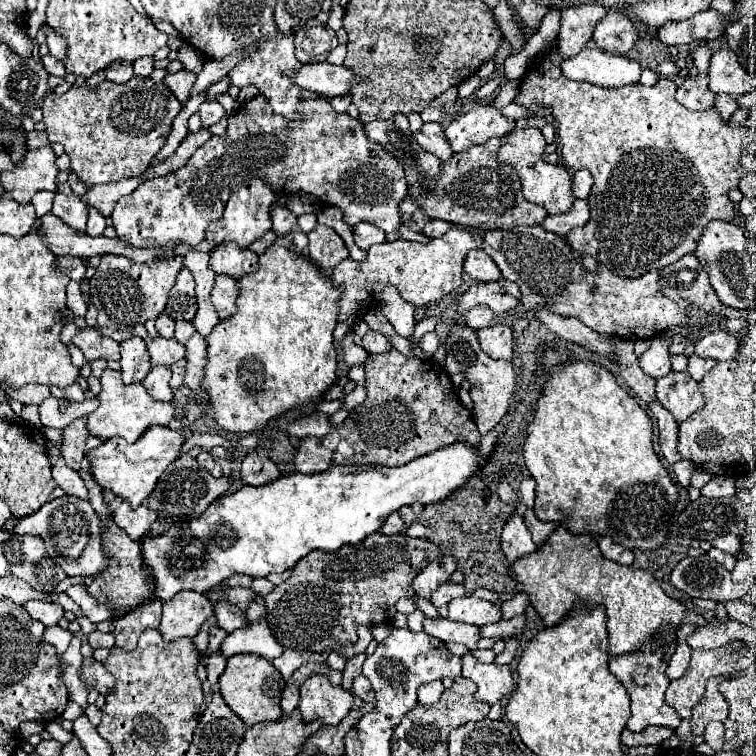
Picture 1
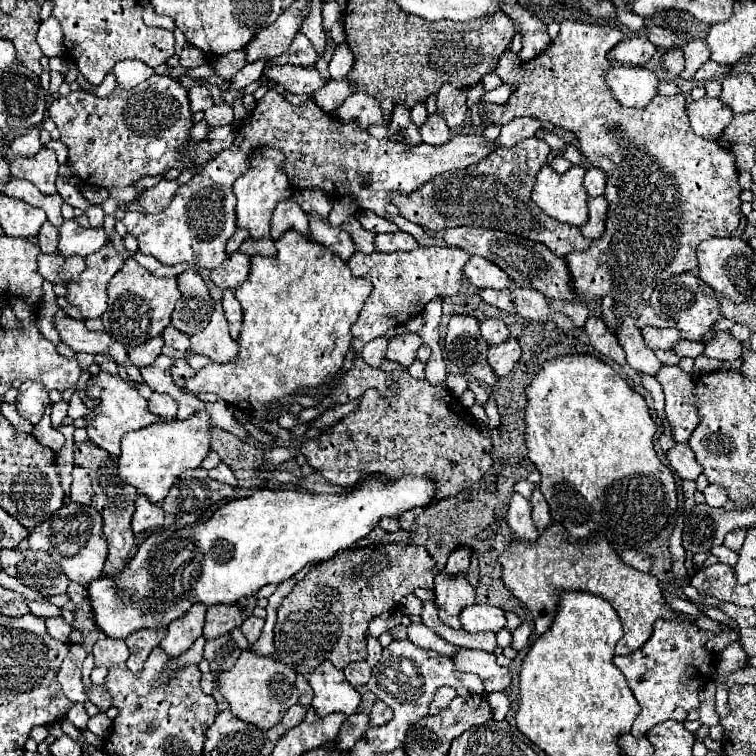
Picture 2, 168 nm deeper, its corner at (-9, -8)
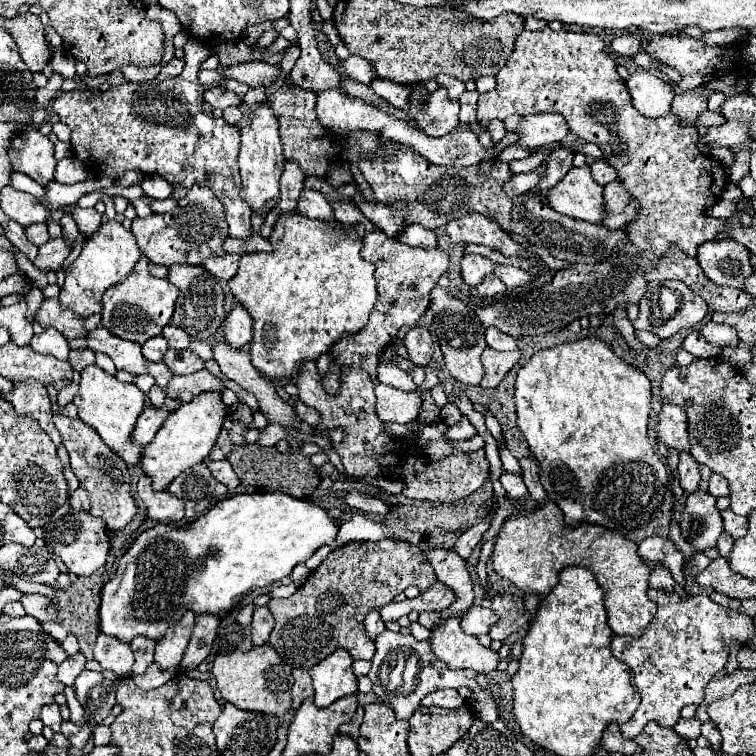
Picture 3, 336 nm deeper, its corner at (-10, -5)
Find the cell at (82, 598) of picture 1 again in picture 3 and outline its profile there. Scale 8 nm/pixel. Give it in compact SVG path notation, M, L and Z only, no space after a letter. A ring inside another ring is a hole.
M281 491L227 497L187 525L175 527L171 523L157 523L135 539L129 551L121 557L115 577L103 585L99 627L103 633L125 643L131 643L139 635L157 641L183 617L185 611L193 611L195 615L231 611L251 589L269 587L291 575L293 567L305 563L321 545L333 545L337 531L337 521L331 519L323 507L313 505L307 499L293 499Z

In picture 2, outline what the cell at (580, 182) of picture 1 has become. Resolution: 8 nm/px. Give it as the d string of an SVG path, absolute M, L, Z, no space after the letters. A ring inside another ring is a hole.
M590 168L584 176L584 188L588 192L590 198L594 196L602 196L604 194L604 188L606 188L606 178L604 178L604 172L598 170L598 168Z

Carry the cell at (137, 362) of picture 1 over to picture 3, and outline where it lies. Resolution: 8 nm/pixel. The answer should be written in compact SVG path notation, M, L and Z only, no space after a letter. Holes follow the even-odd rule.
M157 335L157 337L151 337L147 343L143 343L143 357L149 361L163 361L163 355L167 349L169 349L167 339Z

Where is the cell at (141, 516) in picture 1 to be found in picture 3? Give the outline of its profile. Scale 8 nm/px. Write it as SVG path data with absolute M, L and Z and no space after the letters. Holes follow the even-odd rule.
M141 475L137 481L137 493L147 507L147 517L159 523L179 523L183 519L183 501L171 497L169 491L153 491L151 477Z

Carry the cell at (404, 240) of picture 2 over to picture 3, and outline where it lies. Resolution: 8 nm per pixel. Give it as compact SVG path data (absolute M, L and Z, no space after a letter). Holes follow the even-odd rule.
M409 225L401 235L399 241L407 243L409 247L423 247L423 249L433 249L437 247L437 235L435 231L429 231L421 225Z

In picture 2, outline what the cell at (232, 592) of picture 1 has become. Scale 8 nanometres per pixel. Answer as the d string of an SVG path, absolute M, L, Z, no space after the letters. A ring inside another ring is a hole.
M216 604L210 606L206 612L206 624L204 624L204 638L216 638L228 634L232 628L240 626L246 620L246 612L238 604Z

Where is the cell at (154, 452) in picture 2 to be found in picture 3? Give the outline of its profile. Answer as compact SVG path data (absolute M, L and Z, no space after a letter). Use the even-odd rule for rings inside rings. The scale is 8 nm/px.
M199 393L189 403L181 403L179 409L175 409L165 419L153 441L143 449L143 459L141 459L141 469L145 475L153 479L153 489L157 491L167 489L167 485L179 473L201 463L211 453L217 435L221 431L221 425L227 419L227 413L229 409L221 401L221 393Z

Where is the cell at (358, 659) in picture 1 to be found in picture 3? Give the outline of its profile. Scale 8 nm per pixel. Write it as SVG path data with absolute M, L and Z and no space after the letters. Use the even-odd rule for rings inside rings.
M371 611L371 613L365 617L365 629L367 629L367 635L369 635L373 641L375 641L375 637L377 637L381 631L385 631L385 623L383 623L379 611Z

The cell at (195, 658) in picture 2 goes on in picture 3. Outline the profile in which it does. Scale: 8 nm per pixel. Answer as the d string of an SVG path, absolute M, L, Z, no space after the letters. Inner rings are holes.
M151 663L143 675L131 675L131 679L141 689L155 689L155 687L161 687L163 683L171 681L175 677L175 673L177 673L177 669L165 669L163 671L163 669L159 669L157 663Z

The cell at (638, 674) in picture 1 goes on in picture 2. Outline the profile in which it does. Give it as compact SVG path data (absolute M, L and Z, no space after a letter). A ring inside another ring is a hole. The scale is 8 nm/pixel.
M678 614L676 620L656 620L650 640L632 654L614 656L614 664L628 680L632 694L640 704L640 714L634 720L632 734L646 736L650 728L666 720L684 722L692 708L698 708L698 690L712 678L714 658L704 644L714 638L714 632L698 630L692 618Z

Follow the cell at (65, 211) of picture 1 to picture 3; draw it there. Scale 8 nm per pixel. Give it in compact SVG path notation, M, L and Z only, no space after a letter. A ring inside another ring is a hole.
M63 237L49 239L45 245L39 247L39 253L33 259L33 265L43 273L57 271L63 265L63 259L67 259L69 253L71 253L71 247Z

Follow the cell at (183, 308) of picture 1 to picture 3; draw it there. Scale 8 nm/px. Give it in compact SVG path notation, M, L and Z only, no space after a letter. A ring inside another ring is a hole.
M171 265L167 281L171 281L179 289L179 301L175 303L175 313L171 317L171 325L185 329L193 339L207 341L219 333L225 311L225 293L217 277L213 277L203 265Z

